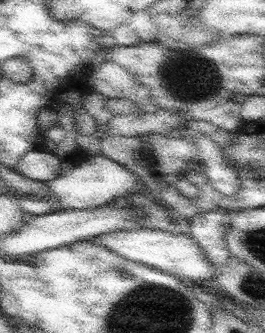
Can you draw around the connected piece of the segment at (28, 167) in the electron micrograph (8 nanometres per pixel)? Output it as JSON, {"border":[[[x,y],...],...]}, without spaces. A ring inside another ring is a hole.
{"border":[[[36,149],[22,155],[16,169],[27,178],[50,182],[60,175],[61,160],[54,151]]]}

